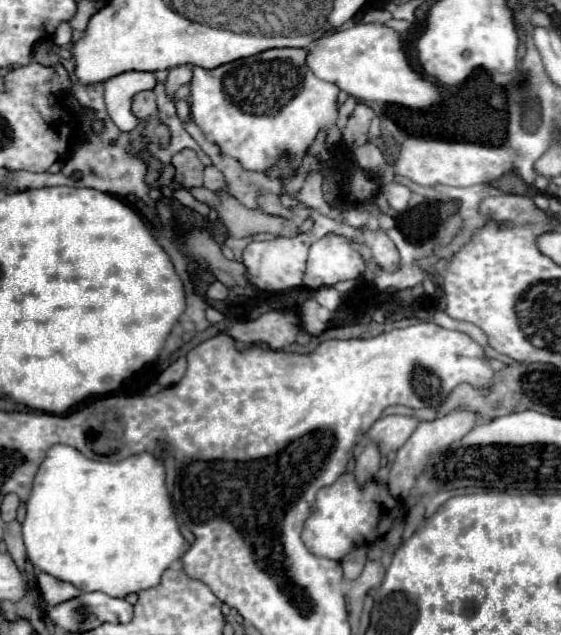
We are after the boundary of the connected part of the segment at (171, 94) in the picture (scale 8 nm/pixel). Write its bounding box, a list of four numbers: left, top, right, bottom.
[165,67,191,101]

